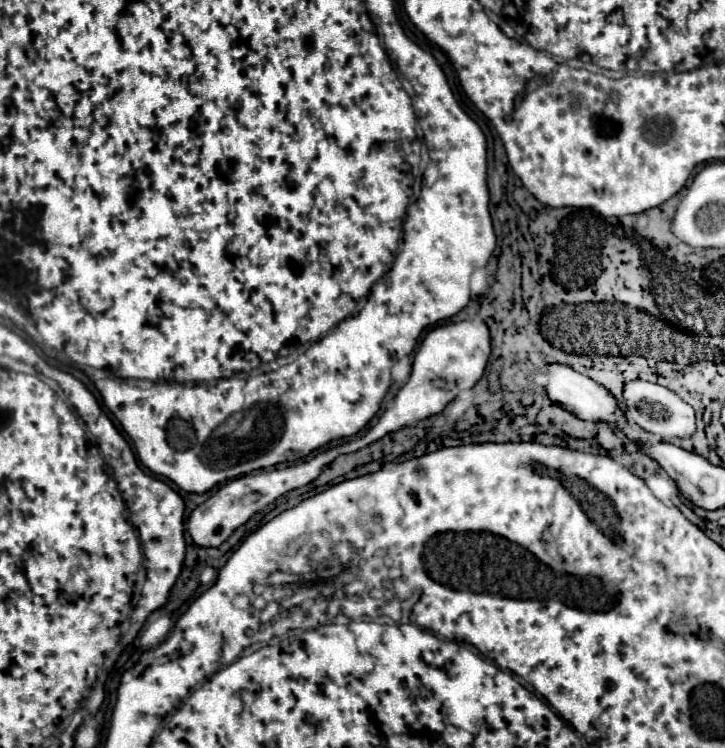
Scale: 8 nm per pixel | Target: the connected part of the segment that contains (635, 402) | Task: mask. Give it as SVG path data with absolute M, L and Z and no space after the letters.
M629 381L623 385L623 399L627 405L627 419L641 429L661 437L661 439L673 439L673 437L689 437L695 433L695 411L689 403L681 401L677 395L673 395L669 389L649 383L649 381Z

